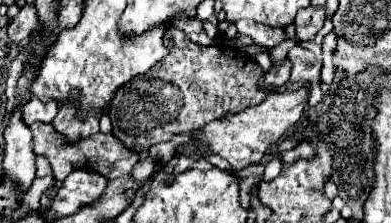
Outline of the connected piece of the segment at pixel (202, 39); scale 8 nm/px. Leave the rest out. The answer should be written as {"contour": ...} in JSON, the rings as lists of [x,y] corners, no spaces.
{"contour":[[[179,16],[179,20],[173,20],[173,26],[179,28],[181,32],[185,32],[185,36],[191,40],[191,42],[197,42],[201,46],[211,46],[215,44],[207,34],[205,30],[201,28],[201,22],[199,20],[187,20],[187,16]]]}

